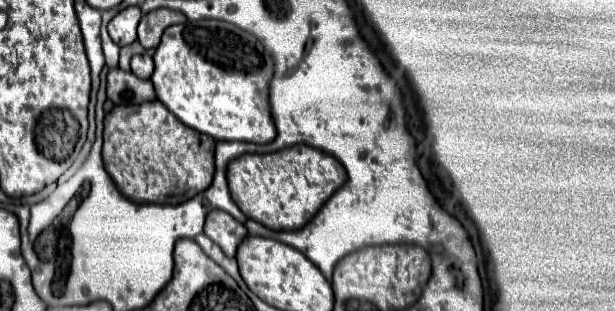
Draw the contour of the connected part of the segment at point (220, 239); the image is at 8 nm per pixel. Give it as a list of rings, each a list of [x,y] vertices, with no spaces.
[[[210,211],[206,217],[204,233],[222,247],[228,257],[236,257],[238,245],[248,237],[248,229],[244,223],[236,221],[226,211]]]

